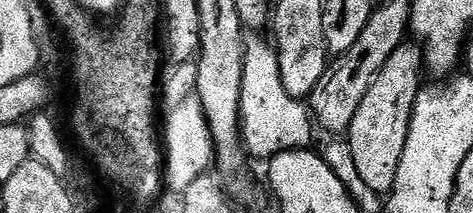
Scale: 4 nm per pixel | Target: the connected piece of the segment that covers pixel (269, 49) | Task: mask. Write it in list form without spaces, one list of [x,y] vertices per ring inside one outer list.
[[[259,35],[248,40],[241,91],[241,136],[246,152],[250,156],[252,153],[253,156],[264,159],[270,159],[285,150],[308,148],[312,144],[310,141],[313,131],[315,132],[308,106],[285,91],[276,46],[268,41],[262,41]]]

